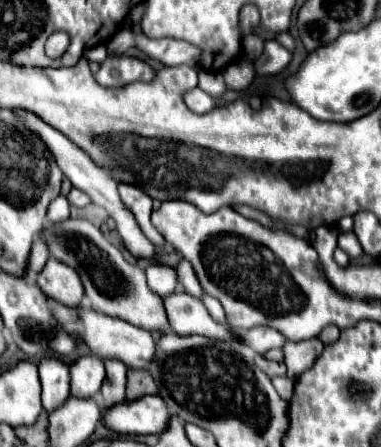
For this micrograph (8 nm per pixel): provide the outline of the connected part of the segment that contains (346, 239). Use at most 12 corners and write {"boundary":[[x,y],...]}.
{"boundary":[[353,231],[339,233],[339,247],[347,255],[361,255],[361,243]]}

